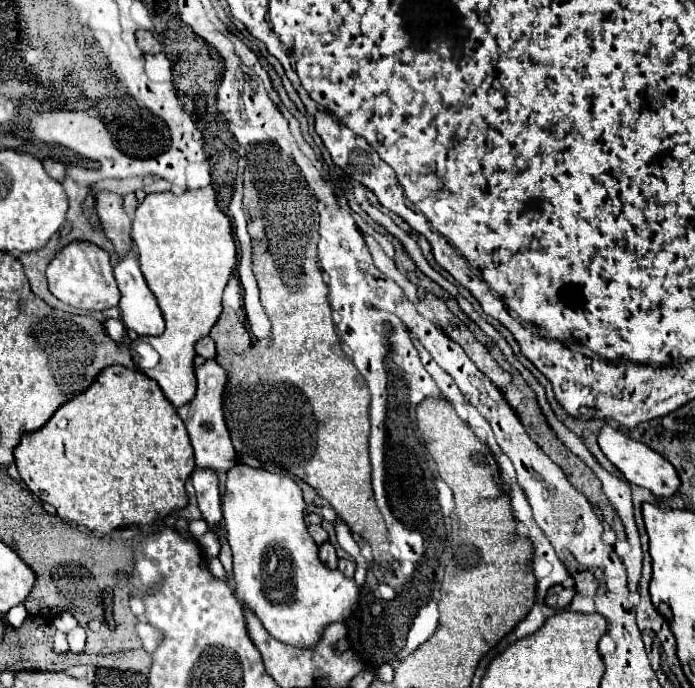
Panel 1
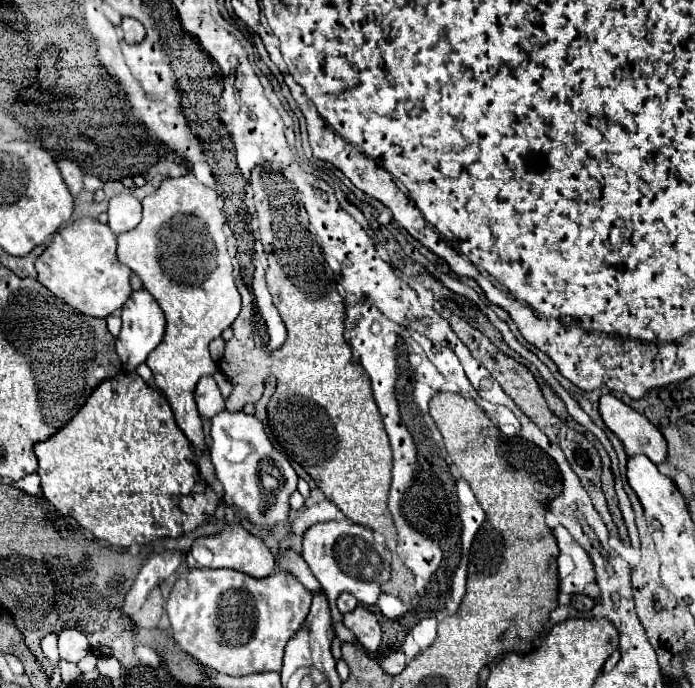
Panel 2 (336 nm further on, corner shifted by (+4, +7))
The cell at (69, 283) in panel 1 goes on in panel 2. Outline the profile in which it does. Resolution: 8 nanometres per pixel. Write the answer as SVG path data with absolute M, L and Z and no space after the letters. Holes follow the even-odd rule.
M93 218L75 220L69 226L61 228L53 236L53 242L37 258L37 280L75 310L87 316L107 318L115 310L123 308L133 292L129 284L133 272L117 260L115 250L117 238L107 224L101 224Z

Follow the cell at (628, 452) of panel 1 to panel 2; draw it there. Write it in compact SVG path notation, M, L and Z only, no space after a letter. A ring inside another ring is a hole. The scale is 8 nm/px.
M611 394L601 396L599 412L605 426L619 436L629 456L645 454L653 464L667 458L667 442L663 434L643 414Z

